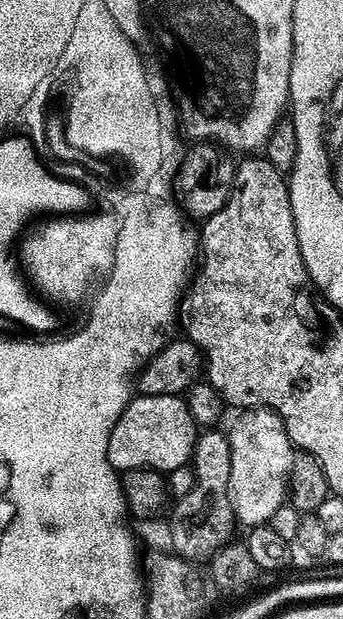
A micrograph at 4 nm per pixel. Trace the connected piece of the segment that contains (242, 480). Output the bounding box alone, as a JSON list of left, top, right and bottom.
[227,407,295,525]

